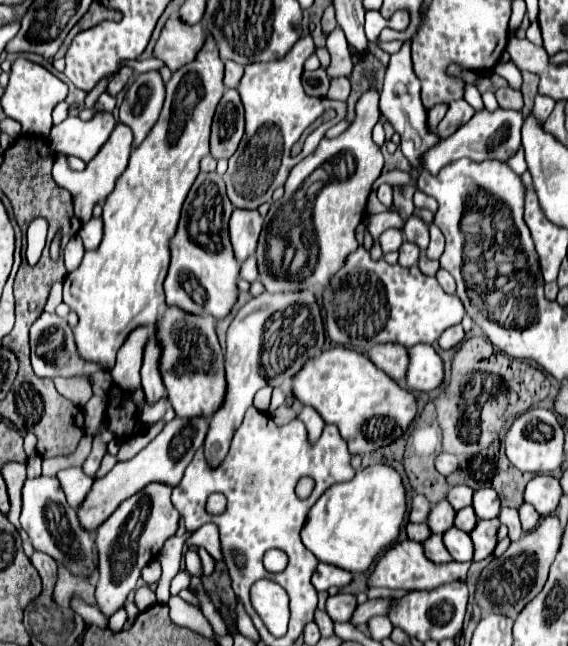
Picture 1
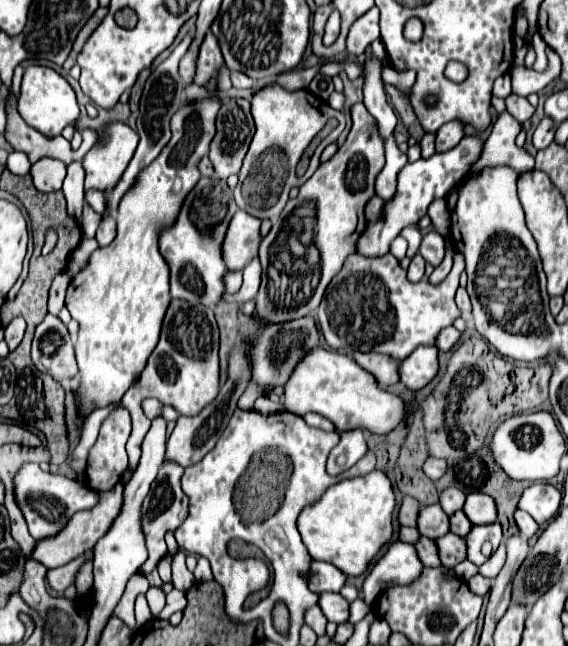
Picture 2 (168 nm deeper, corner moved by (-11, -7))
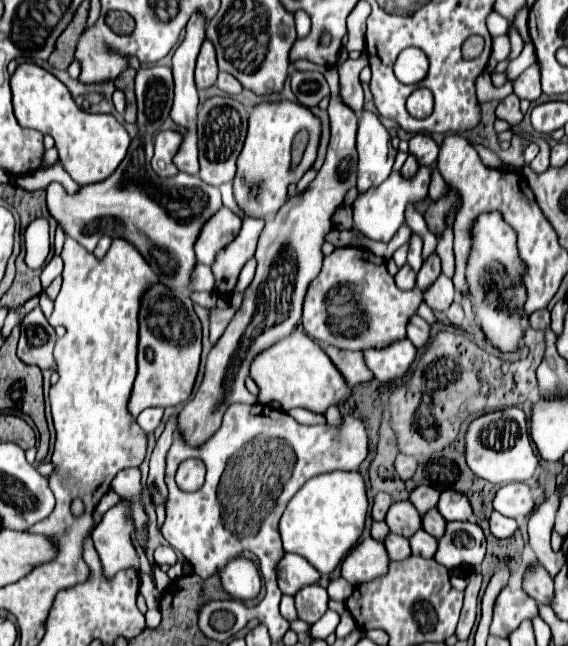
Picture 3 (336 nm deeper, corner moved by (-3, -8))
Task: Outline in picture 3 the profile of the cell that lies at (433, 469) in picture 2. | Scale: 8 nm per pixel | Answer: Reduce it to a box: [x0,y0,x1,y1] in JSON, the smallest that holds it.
[395,454,417,480]

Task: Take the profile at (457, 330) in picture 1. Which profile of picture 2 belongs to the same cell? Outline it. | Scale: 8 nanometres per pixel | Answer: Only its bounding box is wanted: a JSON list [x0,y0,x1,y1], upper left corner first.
[435,327,461,351]

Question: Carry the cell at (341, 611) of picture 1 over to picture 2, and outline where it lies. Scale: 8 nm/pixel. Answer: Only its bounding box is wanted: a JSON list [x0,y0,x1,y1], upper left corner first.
[317,593,349,623]

